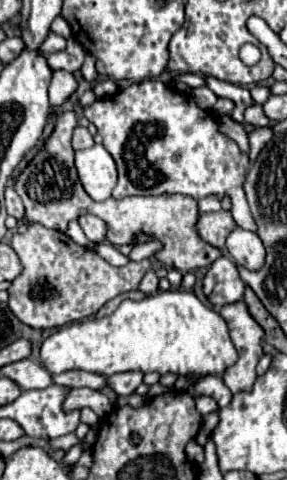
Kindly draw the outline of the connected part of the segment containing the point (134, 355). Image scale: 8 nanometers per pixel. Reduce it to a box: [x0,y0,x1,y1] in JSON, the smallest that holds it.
[42,290,238,376]

